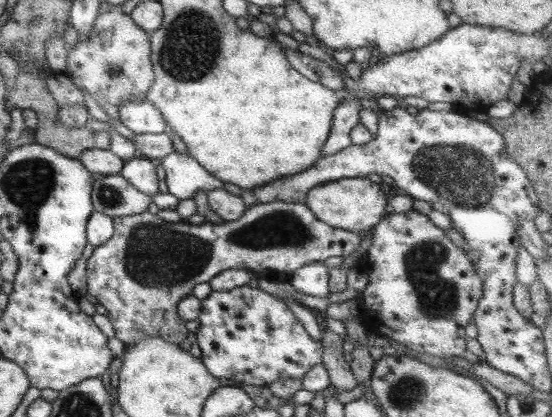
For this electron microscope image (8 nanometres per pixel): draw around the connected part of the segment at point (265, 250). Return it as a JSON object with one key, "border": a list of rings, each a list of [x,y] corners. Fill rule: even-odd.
{"border":[[[273,201],[247,207],[243,214],[228,223],[189,224],[165,222],[156,214],[139,212],[125,216],[113,216],[113,234],[107,242],[95,246],[86,262],[86,292],[99,304],[99,310],[106,314],[114,337],[124,346],[133,346],[141,338],[153,336],[165,342],[179,344],[187,337],[184,321],[177,316],[176,306],[181,298],[191,294],[191,288],[199,282],[209,282],[222,270],[246,270],[256,278],[269,282],[284,280],[294,270],[310,262],[327,260],[331,256],[349,256],[360,243],[357,233],[329,226],[315,218],[304,204]]]}

